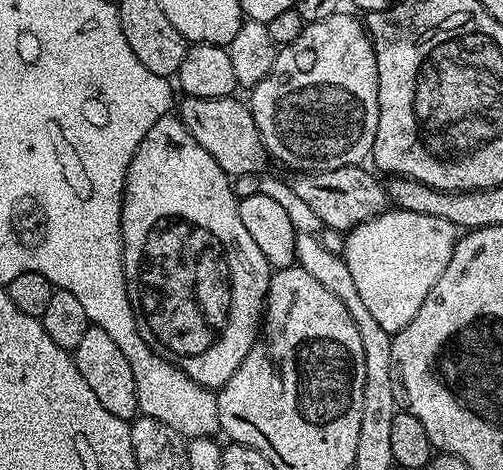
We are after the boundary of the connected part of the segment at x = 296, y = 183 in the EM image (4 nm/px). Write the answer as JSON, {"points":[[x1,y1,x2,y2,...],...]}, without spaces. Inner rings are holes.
{"points":[[360,165,321,169,318,173,300,171,293,176,296,178,291,178,290,184,293,191,316,212,318,219,322,219,324,228,347,231,389,208,388,190,379,181,381,178,372,173,367,173]]}

